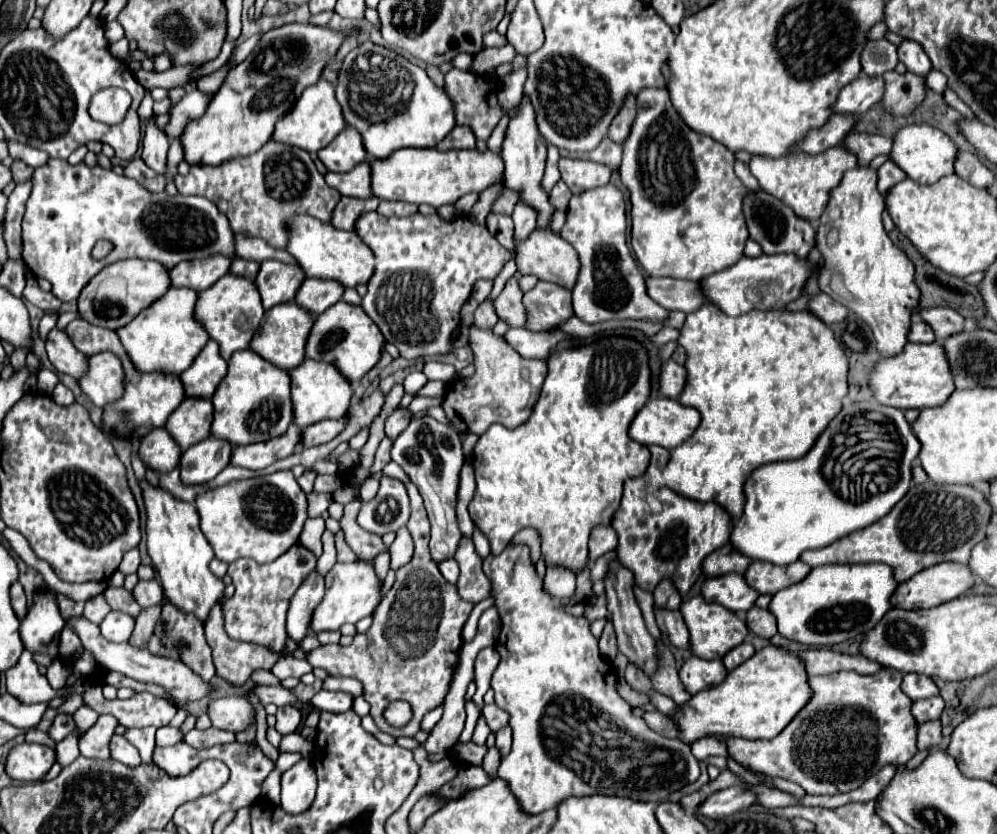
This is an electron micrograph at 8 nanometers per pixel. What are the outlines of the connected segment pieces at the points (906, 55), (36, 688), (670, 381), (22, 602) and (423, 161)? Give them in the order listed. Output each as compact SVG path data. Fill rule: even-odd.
M904 40L898 46L898 58L900 58L900 62L906 64L908 72L918 74L920 78L926 78L928 72L934 68L930 58L926 58L926 52L922 50L922 46L918 46L918 42Z
M28 650L22 652L20 660L18 660L18 666L14 666L14 670L6 670L6 686L8 686L8 692L12 696L16 696L18 700L26 702L26 704L32 704L32 702L46 702L46 700L52 700L52 698L58 698L64 696L64 694L74 694L84 692L84 688L91 685L91 680L85 677L79 677L71 688L60 688L60 690L54 690L46 676L38 672L38 664L34 662L32 654Z
M668 360L664 366L662 366L662 374L660 374L660 392L668 398L678 398L684 390L684 384L686 384L686 378L688 378L688 372L684 366L676 364L674 360Z
M14 582L10 588L10 598L12 598L12 608L16 612L16 616L22 620L28 614L28 604L26 604L26 596L22 590L20 582Z
M402 148L386 160L372 162L372 192L380 200L402 200L410 204L430 204L440 208L454 204L470 192L482 192L494 182L502 182L504 162L500 154L486 150L436 150L436 148Z

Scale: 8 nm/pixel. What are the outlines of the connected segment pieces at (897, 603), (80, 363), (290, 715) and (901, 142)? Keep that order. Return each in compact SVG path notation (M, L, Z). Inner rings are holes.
M942 562L936 566L930 566L918 574L914 574L910 580L898 584L898 588L894 590L890 602L892 608L904 608L904 610L916 610L916 608L934 608L940 606L948 600L958 598L960 594L964 594L970 586L974 584L974 578L968 570L968 566L956 564L956 562Z
M50 330L46 338L46 352L56 370L74 376L76 380L86 374L86 356L74 348L64 330Z
M284 706L276 712L276 730L280 734L292 734L298 730L300 724L300 710L294 710L294 706Z
M910 124L894 136L894 148L890 156L908 178L920 184L934 184L940 178L954 174L954 158L958 156L958 148L946 134L942 134L942 130L926 124Z

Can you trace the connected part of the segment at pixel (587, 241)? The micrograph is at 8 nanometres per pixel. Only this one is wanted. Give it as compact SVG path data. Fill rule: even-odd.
M614 184L572 196L560 236L568 240L580 256L580 272L572 298L574 314L584 322L664 320L668 316L668 310L658 306L646 294L646 280L626 244L626 228L626 200Z

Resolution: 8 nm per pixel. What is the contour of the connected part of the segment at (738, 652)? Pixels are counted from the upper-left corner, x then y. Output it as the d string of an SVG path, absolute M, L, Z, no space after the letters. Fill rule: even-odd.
M742 642L740 646L736 646L734 650L730 650L722 660L724 660L724 666L728 670L734 670L736 666L740 666L742 662L746 662L750 656L754 654L754 646L750 642Z

